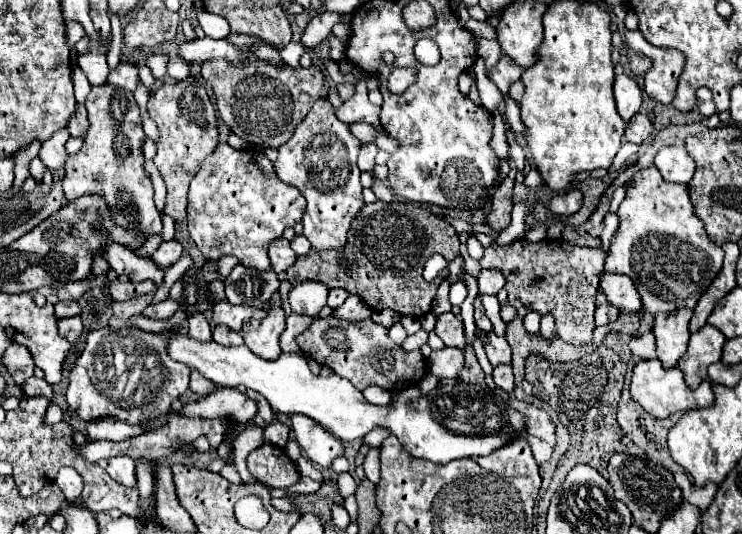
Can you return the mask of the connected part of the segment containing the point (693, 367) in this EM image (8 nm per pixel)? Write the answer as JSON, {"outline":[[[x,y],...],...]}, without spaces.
{"outline":[[[706,324],[696,334],[690,336],[686,354],[680,358],[678,368],[684,372],[684,380],[690,388],[698,388],[706,380],[706,368],[720,360],[726,336],[722,336],[714,326]]]}

